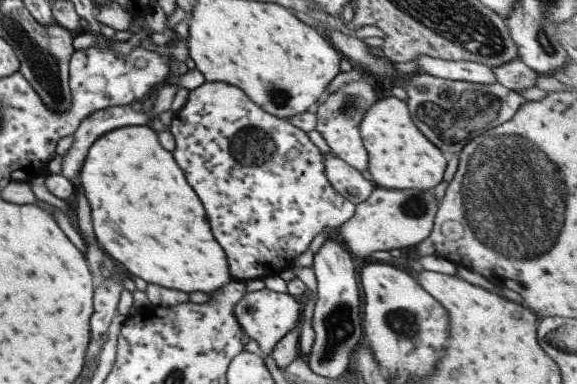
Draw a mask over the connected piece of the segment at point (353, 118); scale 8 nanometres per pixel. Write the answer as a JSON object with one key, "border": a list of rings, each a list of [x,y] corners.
{"border":[[[364,80],[349,81],[346,85],[342,85],[339,89],[339,94],[346,94],[345,107],[339,111],[337,107],[339,105],[331,105],[329,103],[326,107],[323,107],[318,112],[316,120],[315,131],[321,134],[323,141],[327,144],[330,151],[333,152],[339,159],[342,159],[356,169],[357,171],[363,171],[367,167],[367,155],[365,155],[365,149],[361,145],[361,137],[359,137],[358,125],[367,110],[373,103],[375,103],[376,96],[375,90]]]}

